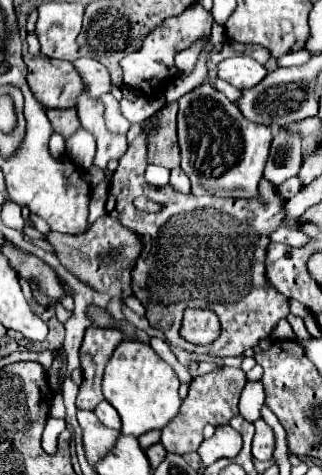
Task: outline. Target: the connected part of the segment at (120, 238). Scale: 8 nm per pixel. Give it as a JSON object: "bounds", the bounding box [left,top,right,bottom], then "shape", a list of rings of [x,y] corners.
{"bounds":[46,215,142,299],"shape":[[[110,215],[100,217],[92,225],[92,229],[82,235],[64,235],[58,231],[50,231],[50,233],[46,233],[46,239],[56,247],[56,255],[62,261],[62,265],[70,273],[74,273],[80,281],[88,283],[96,291],[108,293],[118,299],[122,299],[122,295],[132,295],[130,271],[140,255],[142,241],[134,231],[120,225]]]}

